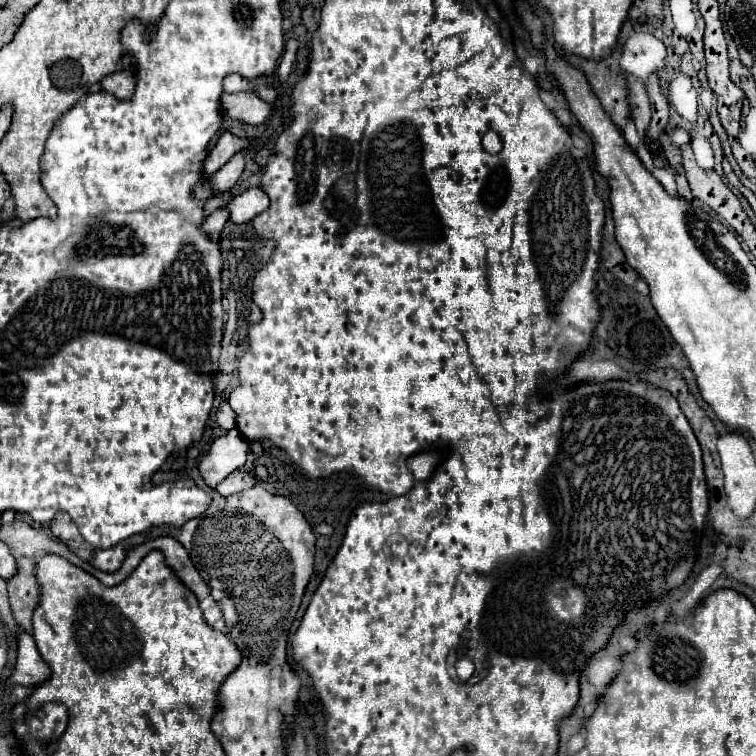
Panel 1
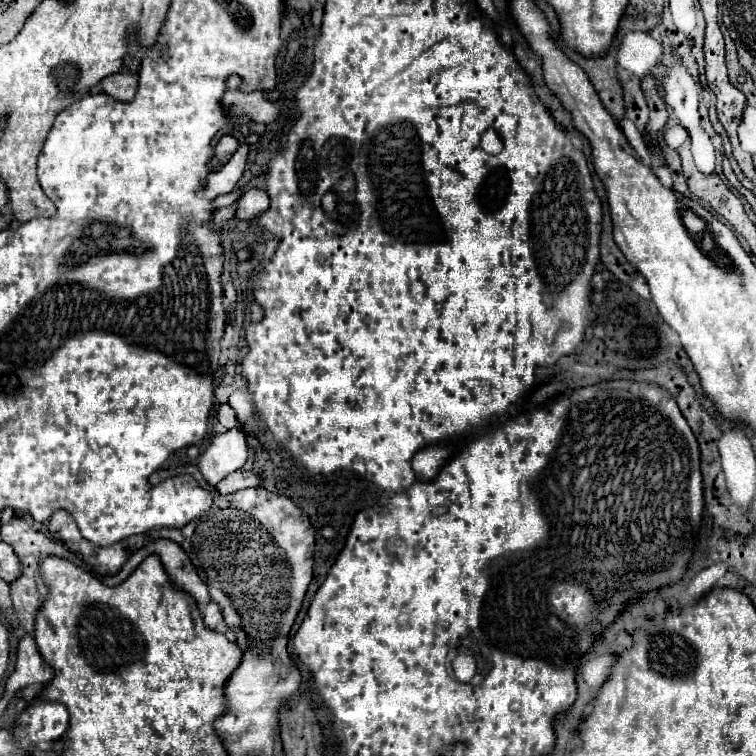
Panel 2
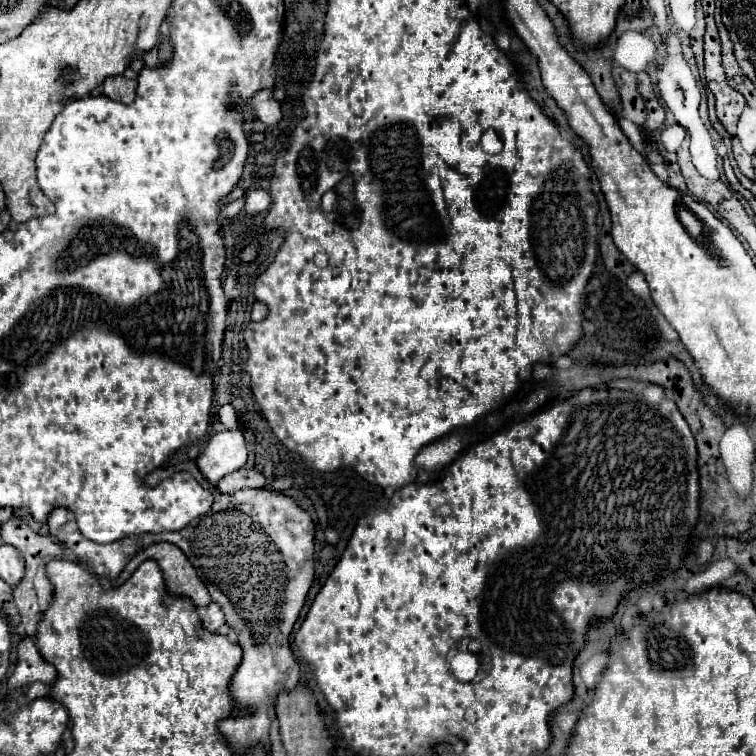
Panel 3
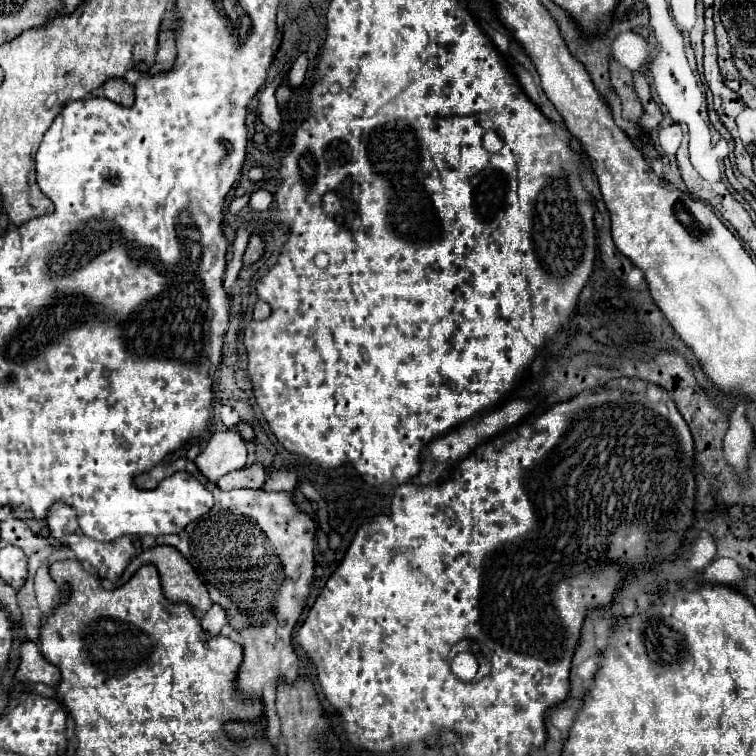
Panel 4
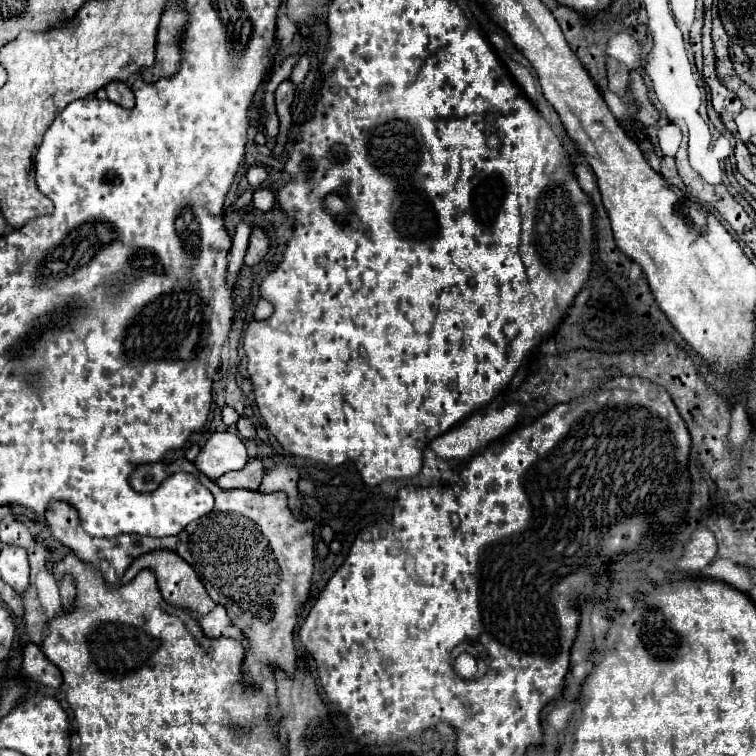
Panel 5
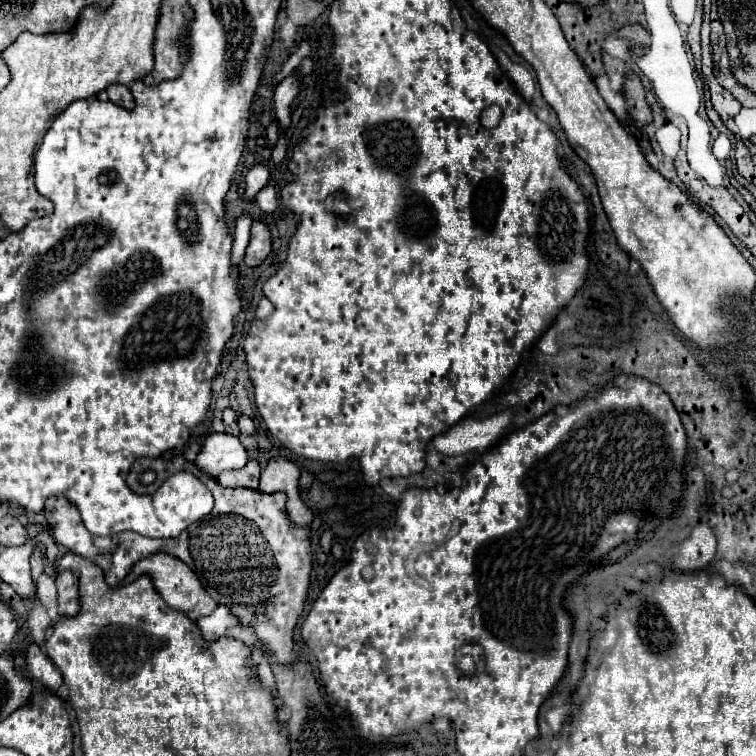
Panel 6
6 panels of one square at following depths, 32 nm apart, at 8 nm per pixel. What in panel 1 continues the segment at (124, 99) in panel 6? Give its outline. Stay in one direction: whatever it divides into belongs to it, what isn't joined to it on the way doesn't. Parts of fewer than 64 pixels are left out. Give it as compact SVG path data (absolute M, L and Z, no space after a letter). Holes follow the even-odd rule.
M118 70L114 74L108 74L100 84L102 84L102 90L118 96L120 100L128 100L134 92L136 76L128 70Z

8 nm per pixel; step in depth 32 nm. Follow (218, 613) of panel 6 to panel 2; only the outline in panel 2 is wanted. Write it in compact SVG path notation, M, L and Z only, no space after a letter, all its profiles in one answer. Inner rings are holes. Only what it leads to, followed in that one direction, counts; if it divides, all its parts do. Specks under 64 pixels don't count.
M210 602L204 610L204 622L208 628L216 628L216 624L222 620L222 610L218 608L216 602Z

